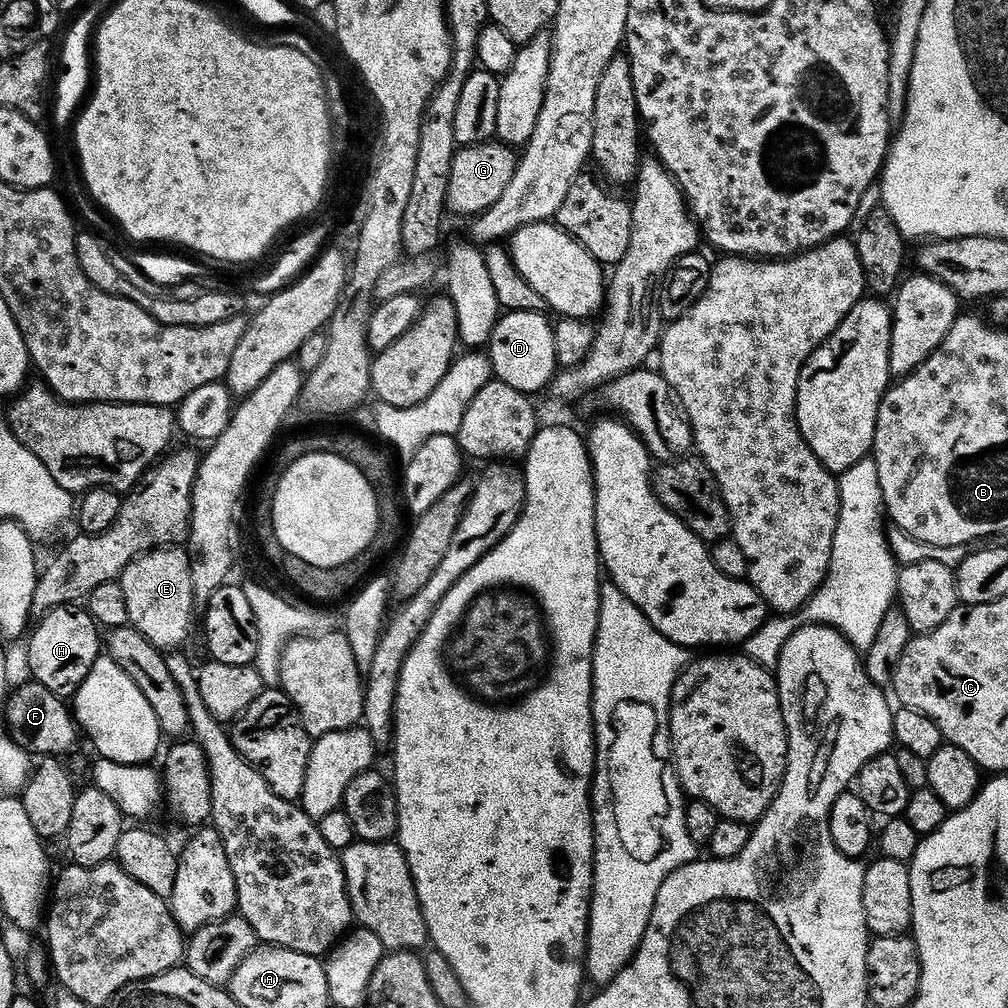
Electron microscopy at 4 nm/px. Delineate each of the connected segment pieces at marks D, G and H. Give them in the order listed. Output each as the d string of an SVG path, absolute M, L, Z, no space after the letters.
M505 311L497 319L492 333L488 336L486 343L486 353L489 362L492 364L492 375L497 380L514 387L518 391L527 394L535 394L549 387L552 377L558 371L558 365L554 358L554 330L552 329L553 321L547 320L544 312L509 312Z
M493 138L481 144L466 144L457 147L450 162L450 182L446 190L446 208L449 213L457 212L466 218L484 212L497 202L506 184L515 172L518 156L509 145Z
M79 603L51 608L35 621L36 629L28 640L28 668L31 679L61 698L71 697L90 674L97 656L102 652L102 636L87 607Z

